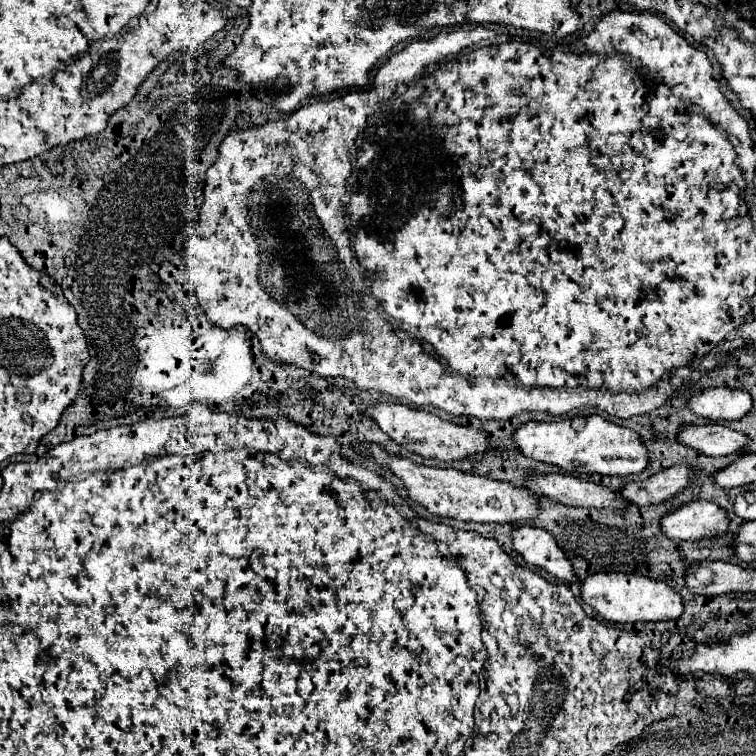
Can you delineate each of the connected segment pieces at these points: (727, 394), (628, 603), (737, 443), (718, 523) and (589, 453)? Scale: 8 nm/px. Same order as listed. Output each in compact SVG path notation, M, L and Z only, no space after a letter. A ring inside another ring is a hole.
M712 387L694 395L688 407L710 421L736 421L742 419L752 407L752 395L742 389Z
M594 573L584 579L582 599L592 605L606 621L636 623L636 621L672 621L684 613L682 597L662 581L652 581L628 573Z
M720 423L700 425L700 427L682 427L680 441L698 453L710 457L722 457L732 453L746 453L750 445L750 437L742 431L732 431Z
M692 501L662 519L662 531L674 541L716 539L728 531L728 513L710 501Z
M600 415L586 417L586 423L580 431L572 427L570 419L550 423L526 423L514 433L514 441L526 457L556 465L564 471L586 471L624 477L642 473L650 463L650 453L636 431L610 423Z

